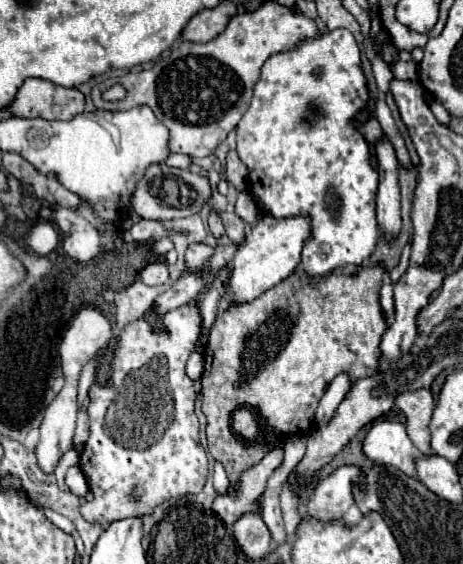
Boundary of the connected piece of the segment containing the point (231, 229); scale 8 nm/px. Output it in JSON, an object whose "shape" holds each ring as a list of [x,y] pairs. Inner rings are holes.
{"shape":[[[223,212],[221,222],[225,226],[225,234],[233,244],[245,244],[247,240],[247,226],[235,212]]]}

